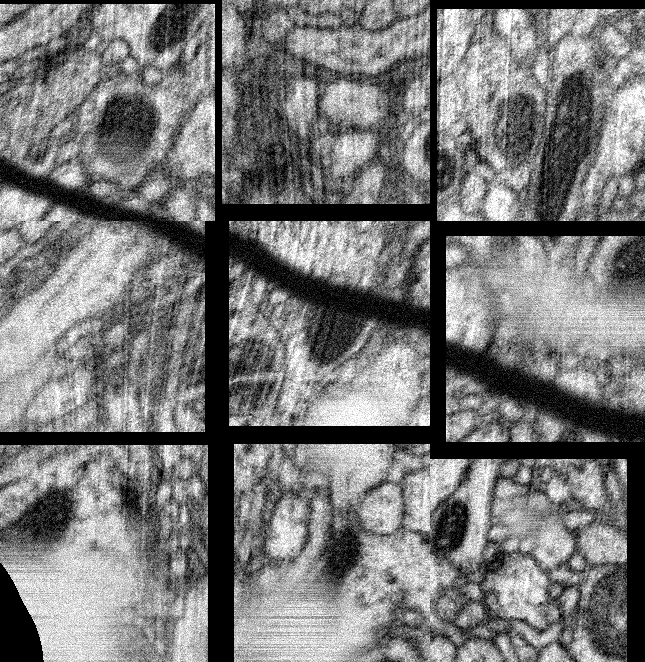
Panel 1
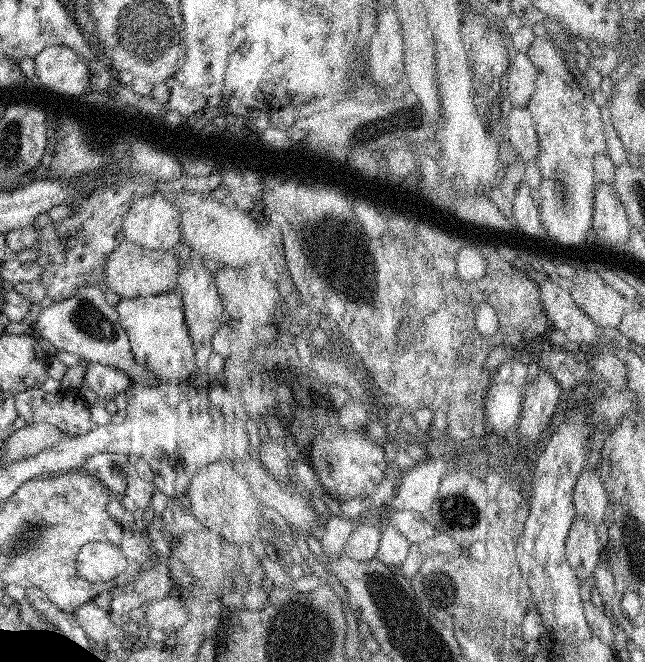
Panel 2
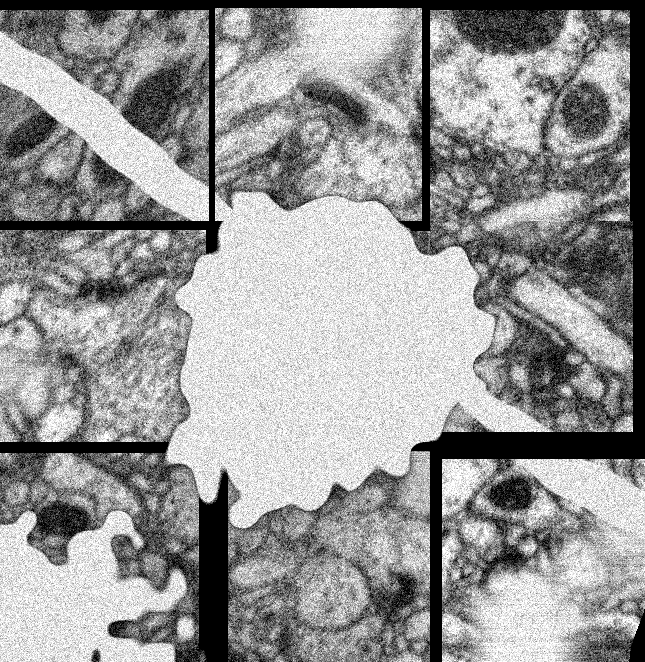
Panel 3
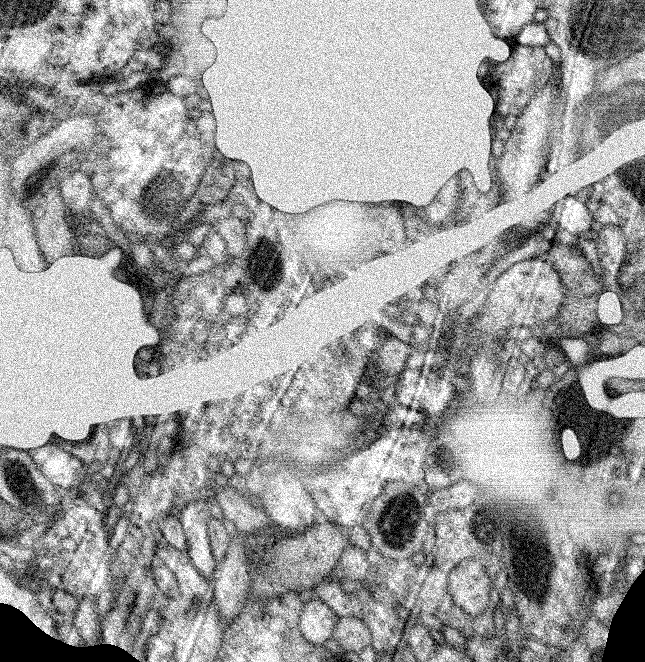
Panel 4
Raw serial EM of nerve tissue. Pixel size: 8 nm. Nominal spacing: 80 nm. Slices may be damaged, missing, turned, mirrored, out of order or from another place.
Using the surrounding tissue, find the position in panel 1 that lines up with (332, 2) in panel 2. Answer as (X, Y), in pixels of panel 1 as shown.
(34, 497)

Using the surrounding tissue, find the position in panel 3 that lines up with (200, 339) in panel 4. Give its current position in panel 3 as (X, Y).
(165, 318)

